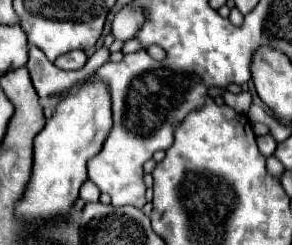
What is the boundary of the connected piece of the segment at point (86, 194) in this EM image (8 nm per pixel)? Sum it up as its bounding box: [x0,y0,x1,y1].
[79,181,99,203]

